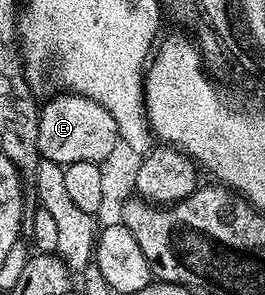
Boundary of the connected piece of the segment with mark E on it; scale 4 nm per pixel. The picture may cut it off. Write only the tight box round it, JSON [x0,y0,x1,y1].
[39,94,119,165]

